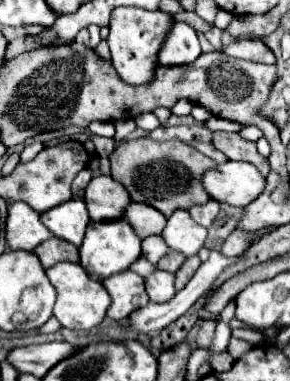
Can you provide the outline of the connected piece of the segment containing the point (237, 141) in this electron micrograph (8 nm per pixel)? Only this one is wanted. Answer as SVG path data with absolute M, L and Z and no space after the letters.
M214 132L212 144L228 156L228 160L244 160L254 164L262 176L268 176L270 164L264 156L258 154L256 144L244 140L240 134L235 132Z

